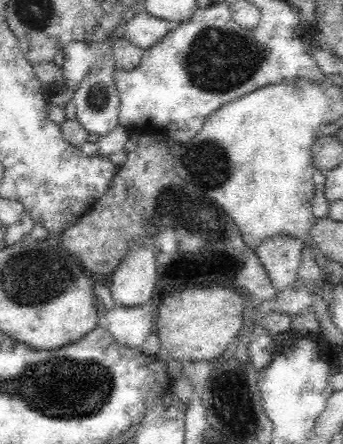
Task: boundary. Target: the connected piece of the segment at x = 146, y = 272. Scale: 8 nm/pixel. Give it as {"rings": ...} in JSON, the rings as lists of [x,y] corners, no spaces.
{"rings":[[[134,245],[114,270],[110,286],[112,299],[124,307],[142,307],[156,297],[152,291],[157,285],[156,258],[151,245]]]}

